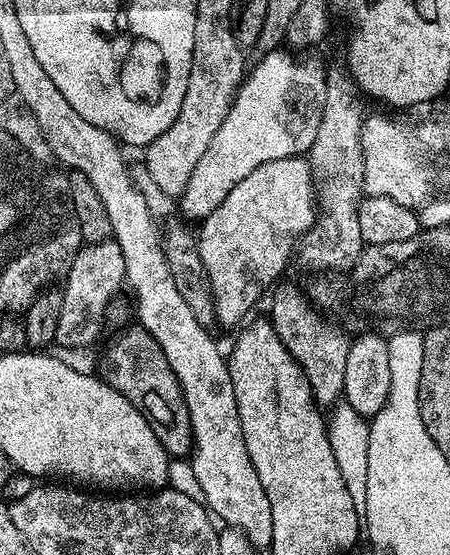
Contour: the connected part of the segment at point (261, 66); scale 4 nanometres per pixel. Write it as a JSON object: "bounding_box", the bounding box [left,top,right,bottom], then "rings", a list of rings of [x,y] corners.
{"bounding_box":[178,48,327,219],"rings":[[[283,48],[266,51],[243,80],[217,136],[205,148],[205,156],[197,160],[197,168],[193,168],[193,176],[178,199],[184,219],[207,218],[249,172],[266,162],[306,155],[317,140],[325,108],[327,70],[315,58],[295,63],[294,56],[286,52],[291,53]]]}

